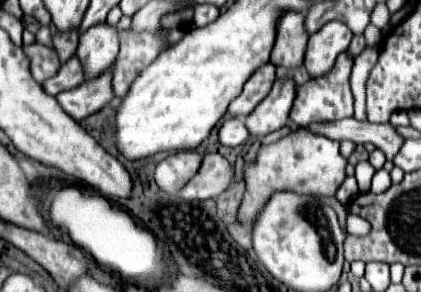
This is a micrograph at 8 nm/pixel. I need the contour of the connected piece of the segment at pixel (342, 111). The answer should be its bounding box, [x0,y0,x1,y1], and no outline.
[291,53,353,127]

